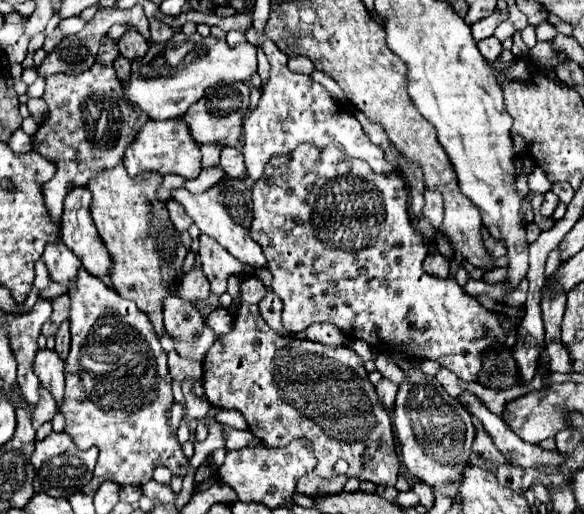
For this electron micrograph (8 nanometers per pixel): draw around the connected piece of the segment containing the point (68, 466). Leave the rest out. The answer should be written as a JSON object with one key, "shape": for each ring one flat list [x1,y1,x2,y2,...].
{"shape":[[51,432,45,440,35,444,31,462,35,468,35,478,33,478,35,492,45,492,55,498,69,498,73,492,77,492,85,484,89,484,89,480,93,476,95,462,97,462,97,448,79,450,65,432,59,432,59,434]]}

